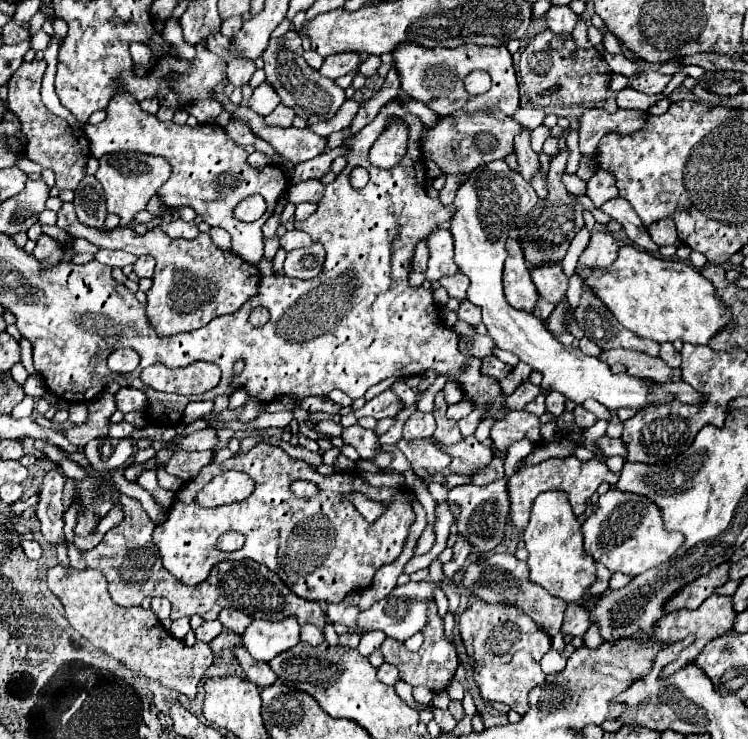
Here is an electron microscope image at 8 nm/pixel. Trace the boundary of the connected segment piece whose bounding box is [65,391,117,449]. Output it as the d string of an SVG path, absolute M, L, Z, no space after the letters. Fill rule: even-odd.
M104 391L94 400L88 403L89 417L88 420L79 425L71 427L65 431L65 437L77 445L85 447L91 439L105 439L109 435L109 419L117 410L114 395Z

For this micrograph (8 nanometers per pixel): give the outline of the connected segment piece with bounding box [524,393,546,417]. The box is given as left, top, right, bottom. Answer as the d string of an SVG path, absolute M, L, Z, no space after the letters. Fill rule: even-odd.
M540 393L532 402L525 406L524 410L540 417L546 412L545 398L546 395L544 393Z

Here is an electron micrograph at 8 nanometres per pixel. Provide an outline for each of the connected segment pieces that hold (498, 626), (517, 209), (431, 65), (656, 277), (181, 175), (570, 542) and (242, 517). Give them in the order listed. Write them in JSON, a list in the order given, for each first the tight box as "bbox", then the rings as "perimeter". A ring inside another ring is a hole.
[{"bbox":[459,599,551,715],"perimeter":[[[475,599],[459,617],[459,635],[463,639],[463,645],[467,649],[467,655],[473,659],[473,669],[477,671],[477,685],[481,691],[481,697],[489,703],[499,701],[509,705],[519,715],[525,715],[529,711],[529,691],[545,681],[545,673],[539,667],[541,657],[551,649],[551,637],[541,631],[529,615],[525,615],[519,607],[507,605],[507,603],[485,603],[481,599]]]},{"bbox":[451,161,647,409],"perimeter":[[[491,161],[487,165],[481,165],[469,177],[471,179],[459,187],[453,201],[453,205],[457,207],[457,213],[451,219],[451,233],[455,239],[455,263],[459,265],[461,273],[471,279],[467,299],[481,307],[483,325],[487,327],[495,345],[499,349],[511,351],[523,363],[543,373],[541,387],[551,387],[553,391],[563,393],[575,405],[581,405],[585,399],[593,397],[607,409],[647,407],[647,379],[631,377],[627,373],[613,375],[607,363],[599,361],[597,357],[583,355],[581,349],[575,349],[573,345],[559,343],[543,327],[539,317],[527,311],[517,311],[507,303],[501,283],[503,263],[507,257],[507,233],[519,227],[521,219],[535,207],[539,197],[519,173],[507,167],[505,161]]]},{"bbox":[393,43,519,115],"perimeter":[[[401,43],[397,51],[393,51],[395,69],[401,79],[401,89],[421,103],[425,103],[431,111],[437,115],[451,115],[455,111],[493,111],[499,109],[505,115],[513,115],[519,109],[519,87],[517,77],[513,69],[511,53],[505,45],[501,47],[477,47],[477,45],[461,45],[457,49],[445,49],[445,47],[413,47],[413,43]],[[483,69],[491,75],[493,85],[487,93],[471,97],[465,87],[463,79],[473,71]]]},{"bbox":[585,245,731,345],"perimeter":[[[631,245],[619,249],[611,267],[593,269],[585,279],[585,287],[603,301],[625,329],[657,343],[681,339],[693,345],[707,345],[731,317],[729,307],[717,299],[713,285],[691,265],[675,259],[657,259]]]},{"bbox":[83,91,287,265],"perimeter":[[[117,91],[117,95],[111,99],[111,103],[107,105],[107,119],[99,125],[85,125],[83,127],[85,137],[89,139],[89,149],[93,157],[101,157],[105,153],[115,153],[115,151],[139,151],[139,153],[151,153],[151,155],[159,155],[163,159],[167,159],[173,167],[173,175],[169,177],[167,183],[163,183],[157,191],[159,201],[169,207],[169,209],[179,209],[179,207],[191,207],[195,209],[197,215],[203,217],[205,223],[209,223],[211,227],[221,227],[231,235],[231,243],[233,243],[233,253],[237,253],[241,259],[245,259],[251,265],[257,265],[263,257],[263,233],[261,227],[263,223],[273,215],[277,199],[285,193],[287,189],[287,177],[285,173],[277,167],[277,165],[265,165],[263,169],[253,169],[247,163],[247,151],[243,147],[239,147],[235,141],[231,141],[225,133],[225,129],[221,129],[215,123],[205,123],[205,125],[197,125],[195,129],[189,125],[177,125],[173,121],[159,121],[155,115],[149,115],[145,111],[141,111],[139,103],[133,99],[131,93],[125,91]],[[249,195],[261,195],[267,203],[267,211],[265,215],[255,221],[255,223],[243,223],[239,219],[233,217],[233,209],[237,207],[237,203],[241,203],[245,197]]]},{"bbox":[523,491,595,603],"perimeter":[[[545,491],[535,499],[529,525],[523,531],[523,541],[529,551],[529,579],[551,595],[571,603],[579,601],[581,595],[593,585],[595,561],[583,551],[581,523],[571,511],[569,499],[563,491]]]},{"bbox":[153,443,415,603],"perimeter":[[[259,443],[245,455],[231,457],[223,463],[205,465],[197,479],[181,485],[181,489],[175,493],[171,509],[167,511],[165,523],[159,523],[153,531],[153,543],[161,553],[163,567],[185,585],[203,583],[209,577],[211,567],[221,561],[253,559],[275,571],[281,581],[301,599],[341,603],[347,593],[369,587],[375,571],[399,557],[413,521],[415,513],[411,503],[405,499],[405,491],[373,487],[353,473],[321,475],[305,461],[291,459],[281,447]],[[227,469],[243,471],[257,479],[253,495],[247,501],[233,505],[215,509],[199,507],[195,503],[199,487],[211,481],[215,473]],[[293,479],[315,481],[319,493],[309,499],[295,497],[289,489]],[[353,491],[359,491],[373,501],[391,501],[391,505],[375,523],[367,523],[347,499],[347,493]],[[225,531],[243,533],[243,549],[235,553],[217,551],[215,541]]]}]

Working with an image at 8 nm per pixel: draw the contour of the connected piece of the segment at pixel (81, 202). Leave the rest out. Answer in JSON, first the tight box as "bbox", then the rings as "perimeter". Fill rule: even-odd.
{"bbox":[75,177,107,229],"perimeter":[[[83,177],[79,187],[75,189],[75,211],[77,217],[83,225],[95,227],[95,229],[105,229],[105,217],[107,217],[107,207],[105,207],[105,195],[103,187],[95,177]]]}

